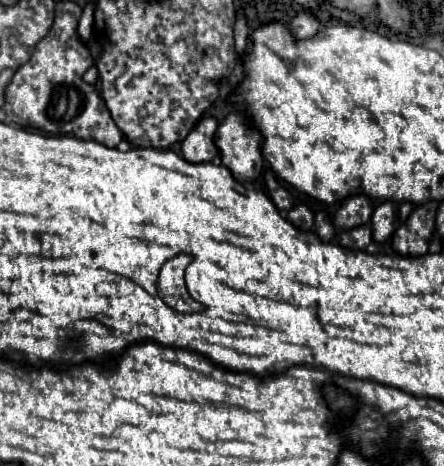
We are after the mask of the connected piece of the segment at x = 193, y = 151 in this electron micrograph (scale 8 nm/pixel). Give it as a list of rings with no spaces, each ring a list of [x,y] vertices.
[[[204,117],[194,131],[182,141],[182,155],[190,163],[204,163],[212,161],[218,155],[218,147],[214,143],[216,135],[216,119],[214,117]]]

